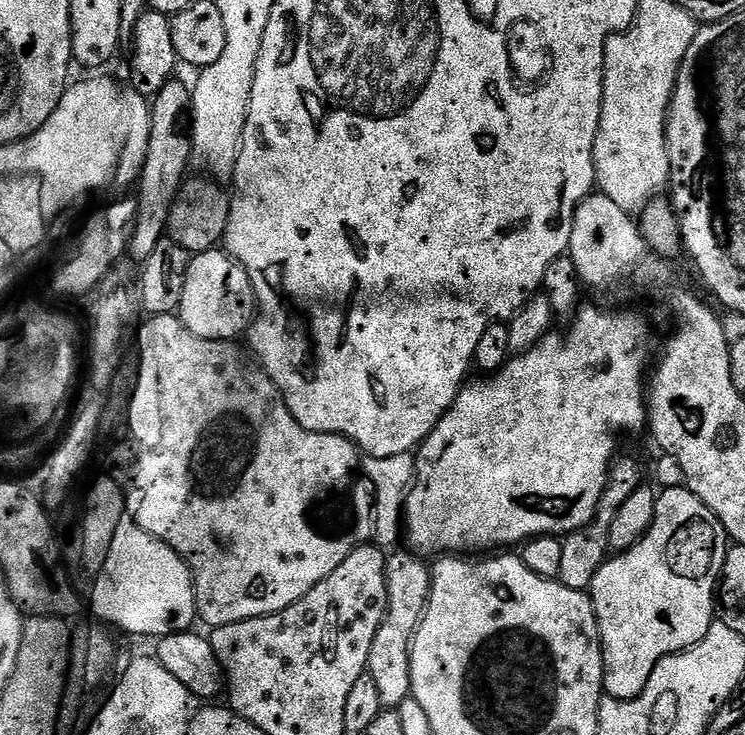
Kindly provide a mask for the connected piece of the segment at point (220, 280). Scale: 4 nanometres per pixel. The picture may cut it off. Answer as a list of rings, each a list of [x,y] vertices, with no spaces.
[[[219,247],[195,253],[188,262],[178,315],[186,330],[198,338],[235,341],[243,337],[256,316],[256,295],[246,270]]]

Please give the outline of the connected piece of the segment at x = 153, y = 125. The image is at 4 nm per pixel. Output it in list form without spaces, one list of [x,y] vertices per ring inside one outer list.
[[[178,78],[169,79],[162,86],[157,96],[150,100],[150,123],[148,126],[148,151],[144,153],[144,171],[140,174],[138,189],[140,196],[136,200],[136,222],[132,226],[132,235],[128,237],[127,259],[132,259],[136,266],[142,266],[154,246],[165,239],[168,232],[168,216],[172,204],[180,195],[180,189],[189,175],[188,163],[193,163],[191,139],[180,129],[180,119],[185,119],[192,102],[189,85],[184,85]]]

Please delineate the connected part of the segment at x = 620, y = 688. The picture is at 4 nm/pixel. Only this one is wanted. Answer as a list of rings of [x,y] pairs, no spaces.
[[[686,486],[666,488],[656,497],[654,522],[648,533],[630,550],[613,555],[613,560],[605,559],[597,567],[590,595],[604,649],[604,690],[611,699],[632,700],[640,696],[663,656],[684,652],[706,638],[706,630],[714,623],[716,589],[729,547],[722,522],[691,490]]]

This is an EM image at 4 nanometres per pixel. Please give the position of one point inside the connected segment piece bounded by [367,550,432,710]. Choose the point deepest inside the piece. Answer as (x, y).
(409, 581)

